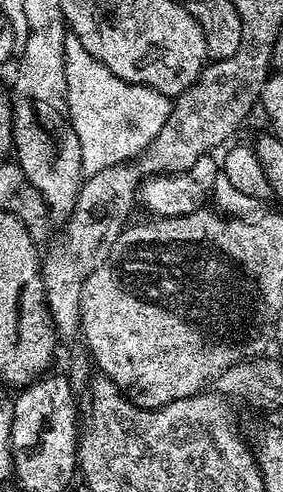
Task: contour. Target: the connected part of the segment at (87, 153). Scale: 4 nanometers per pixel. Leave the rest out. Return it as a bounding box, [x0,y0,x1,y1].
[65,34,173,177]

